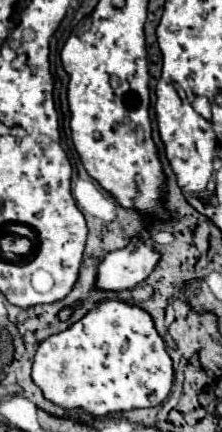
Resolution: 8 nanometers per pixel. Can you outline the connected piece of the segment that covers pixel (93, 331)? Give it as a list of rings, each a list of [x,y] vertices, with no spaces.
[[[107,300],[97,304],[97,312],[87,312],[83,320],[74,323],[65,332],[41,342],[33,360],[31,378],[49,402],[65,410],[83,408],[93,416],[107,416],[113,412],[129,412],[135,408],[163,404],[173,384],[173,362],[165,352],[161,336],[153,328],[153,320],[149,320],[141,308],[129,308],[119,300]]]

